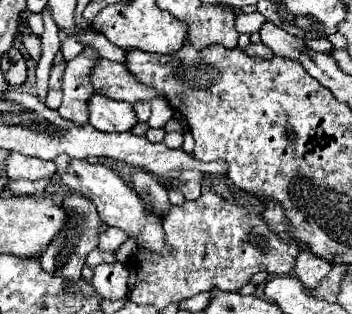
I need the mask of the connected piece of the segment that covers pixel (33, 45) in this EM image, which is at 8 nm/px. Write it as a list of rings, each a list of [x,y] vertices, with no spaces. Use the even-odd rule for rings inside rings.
[[[28,27],[24,29],[24,47],[28,51],[28,55],[34,59],[34,63],[38,63],[40,59],[40,39],[28,31]]]

